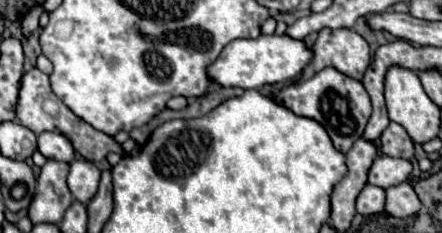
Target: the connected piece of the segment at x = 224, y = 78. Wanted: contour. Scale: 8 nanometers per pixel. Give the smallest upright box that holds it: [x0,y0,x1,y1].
[208,35,312,89]

